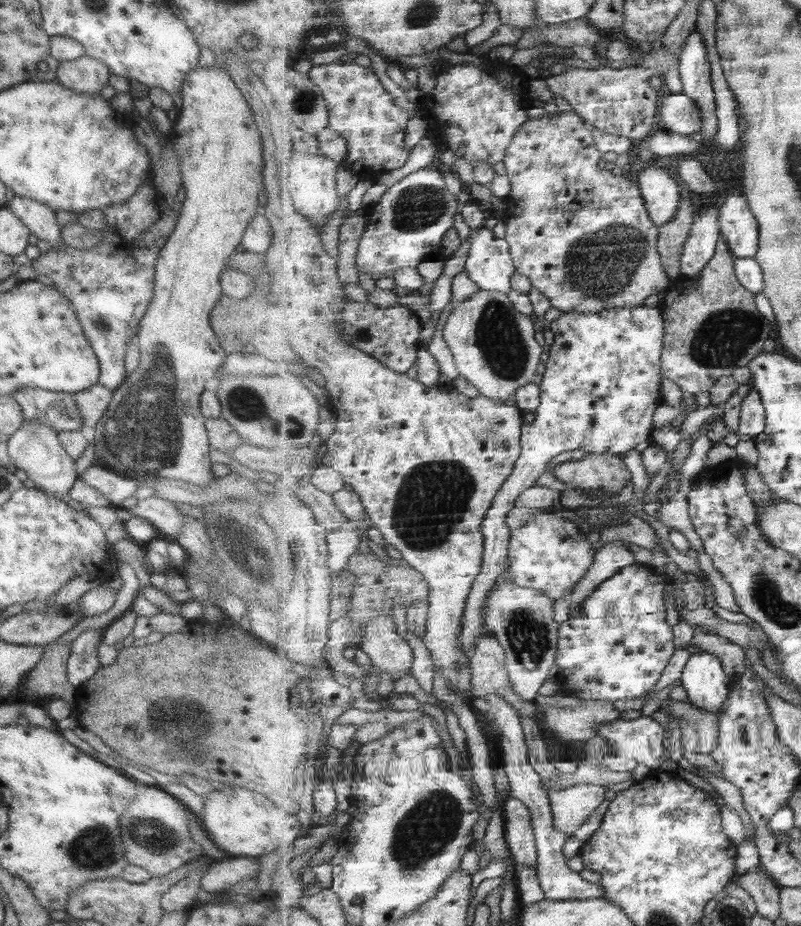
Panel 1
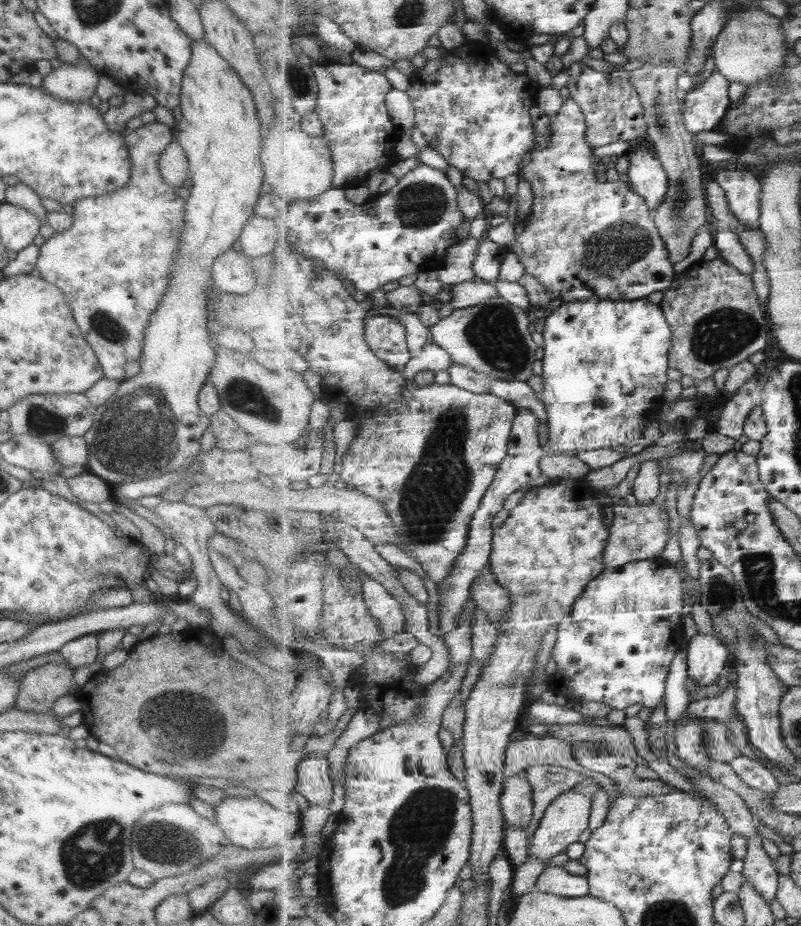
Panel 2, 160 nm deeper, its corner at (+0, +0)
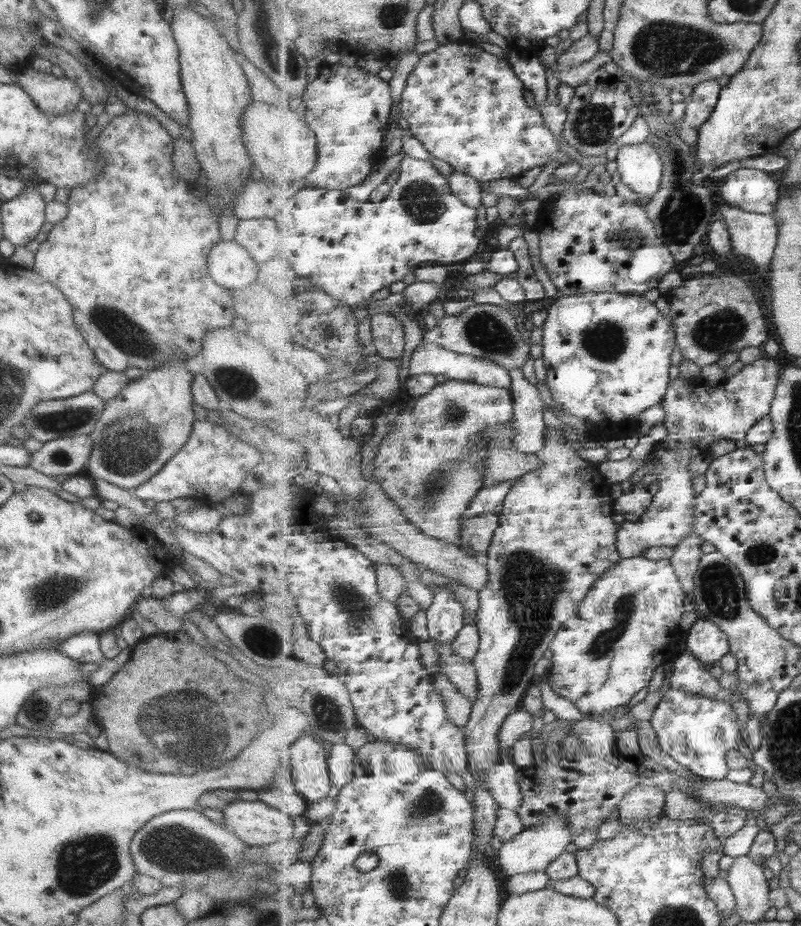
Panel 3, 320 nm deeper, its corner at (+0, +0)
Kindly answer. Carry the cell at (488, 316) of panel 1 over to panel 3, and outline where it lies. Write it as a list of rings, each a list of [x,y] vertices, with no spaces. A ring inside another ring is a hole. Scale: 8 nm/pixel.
[[[474,304],[462,313],[444,315],[433,330],[423,336],[425,343],[437,343],[447,350],[486,358],[505,367],[509,372],[519,368],[531,356],[531,344],[527,345],[517,329],[515,318],[502,306]]]

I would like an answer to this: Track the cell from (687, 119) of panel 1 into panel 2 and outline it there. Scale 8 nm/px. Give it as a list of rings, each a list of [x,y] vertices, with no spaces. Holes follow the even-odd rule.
[[[714,70],[683,99],[684,121],[693,133],[715,131],[729,110],[729,82],[719,71]]]

